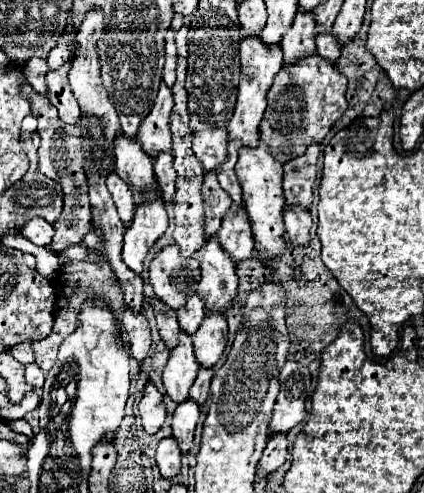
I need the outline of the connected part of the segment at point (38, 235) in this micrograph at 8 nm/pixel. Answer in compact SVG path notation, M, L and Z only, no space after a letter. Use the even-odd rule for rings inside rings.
M34 217L22 227L22 235L26 239L30 239L34 245L46 247L46 245L50 245L50 241L54 237L54 227L48 221L44 221L42 217Z

